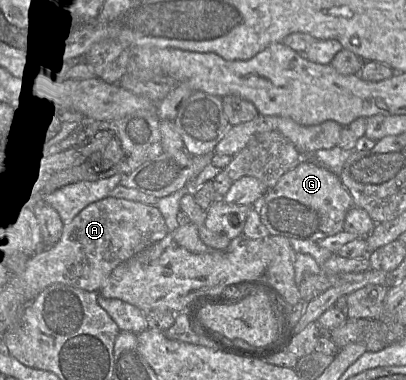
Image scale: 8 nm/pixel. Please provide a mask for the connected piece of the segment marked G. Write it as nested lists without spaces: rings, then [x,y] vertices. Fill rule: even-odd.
[[[305,159],[286,172],[274,187],[266,189],[251,207],[258,212],[262,223],[271,235],[320,241],[344,230],[346,214],[353,206],[355,206],[353,198],[338,175],[312,159]]]

